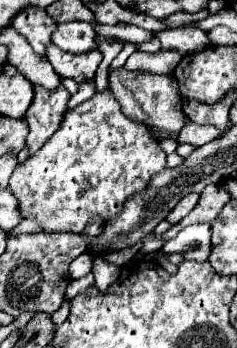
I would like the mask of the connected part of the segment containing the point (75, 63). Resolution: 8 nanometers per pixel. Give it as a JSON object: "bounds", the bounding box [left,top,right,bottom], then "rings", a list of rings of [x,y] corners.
{"bounds":[45,44,103,84],"rings":[[[53,44],[45,48],[45,54],[61,78],[73,78],[79,84],[95,78],[95,70],[103,58],[97,48],[83,54],[71,54]]]}

